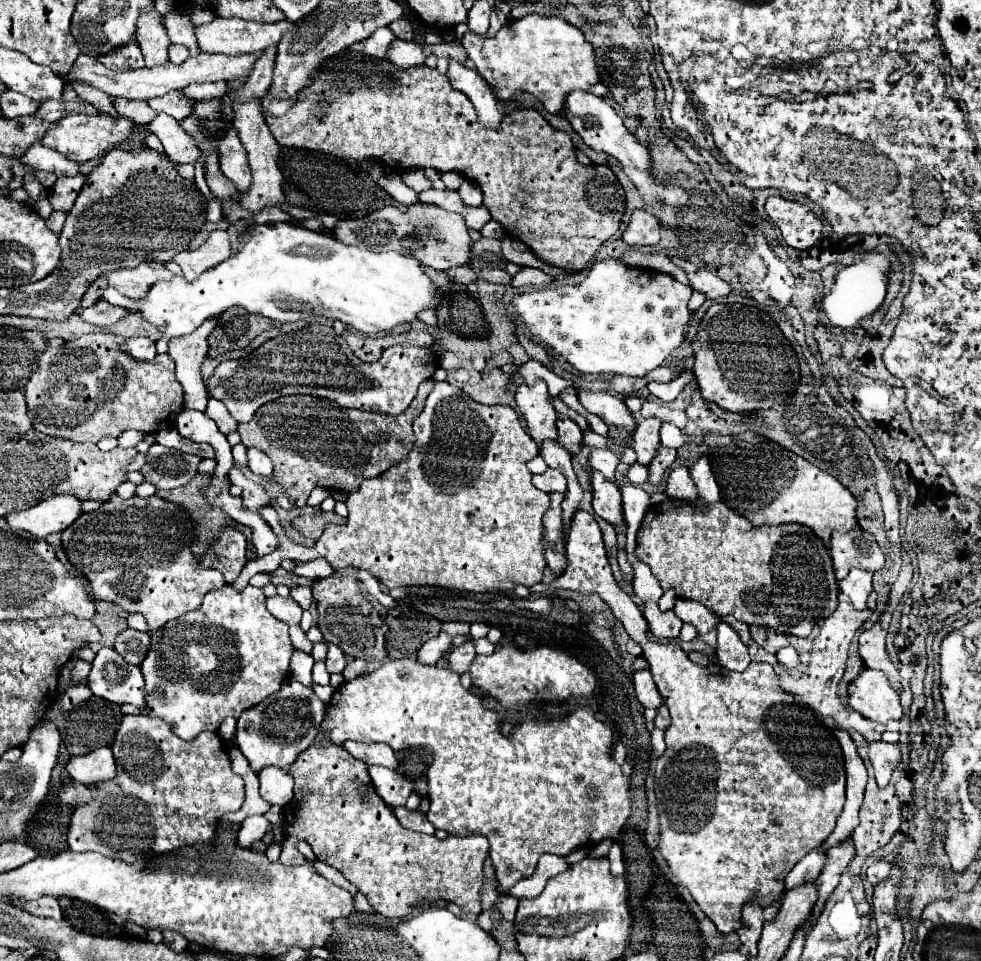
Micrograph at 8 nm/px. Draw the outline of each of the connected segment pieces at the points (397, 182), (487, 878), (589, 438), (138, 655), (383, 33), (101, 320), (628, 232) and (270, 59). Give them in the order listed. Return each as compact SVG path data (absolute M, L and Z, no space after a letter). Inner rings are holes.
M399 175L381 177L381 179L379 179L379 185L381 185L391 197L395 197L399 203L403 203L403 205L407 205L407 207L419 201L419 199L417 199L417 193L415 193L413 189L409 189Z
M487 857L485 863L483 863L483 887L481 887L481 899L483 899L483 909L489 909L489 907L499 899L497 887L493 885L493 863L491 863L491 857Z
M587 431L587 433L583 435L583 445L589 445L589 447L601 447L601 449L613 447L613 445L609 443L609 437L601 437L601 435L593 433L593 431Z
M129 627L125 631L121 631L115 639L115 651L127 663L133 663L133 665L139 665L145 659L149 645L151 645L149 633L141 633L141 631L135 631Z
M379 27L371 37L355 43L349 47L349 51L357 51L361 55L369 55L369 57L385 57L387 49L391 45L391 41L395 39L393 31L389 27Z
M101 299L97 305L89 307L89 309L79 309L81 317L93 325L113 325L119 319L131 315L131 311L125 311L125 307L113 307L111 303L107 303L105 299Z
M639 209L633 213L631 223L627 225L621 239L631 247L657 245L659 243L659 221L653 215L649 215L647 211Z
M277 45L265 49L263 57L255 63L255 69L245 83L245 95L249 95L249 99L253 99L253 95L261 97L269 91L273 67L275 67L275 55L277 55Z

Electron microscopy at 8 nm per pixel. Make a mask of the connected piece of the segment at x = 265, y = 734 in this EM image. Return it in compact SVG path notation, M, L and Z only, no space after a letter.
M303 685L301 697L297 693L299 691L281 689L281 707L269 707L269 699L267 699L257 707L247 709L237 719L235 743L241 749L241 753L249 759L249 767L255 773L259 773L263 767L269 767L269 765L289 767L297 759L297 755L315 741L317 727L325 717L325 703L317 699L311 687Z

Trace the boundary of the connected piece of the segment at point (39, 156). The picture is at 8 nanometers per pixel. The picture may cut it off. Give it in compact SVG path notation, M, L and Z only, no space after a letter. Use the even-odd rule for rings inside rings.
M45 145L29 147L29 151L21 157L21 163L31 165L33 169L39 169L39 171L55 173L57 177L81 175L79 163L73 163L71 159L67 159L65 155L61 155L57 151L49 151L49 147L45 147Z

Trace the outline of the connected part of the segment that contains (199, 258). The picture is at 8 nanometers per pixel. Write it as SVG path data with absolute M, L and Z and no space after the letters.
M213 231L205 245L195 251L181 251L173 257L175 263L181 265L183 277L187 281L197 279L197 275L209 271L213 265L223 263L231 255L229 235L225 231Z

